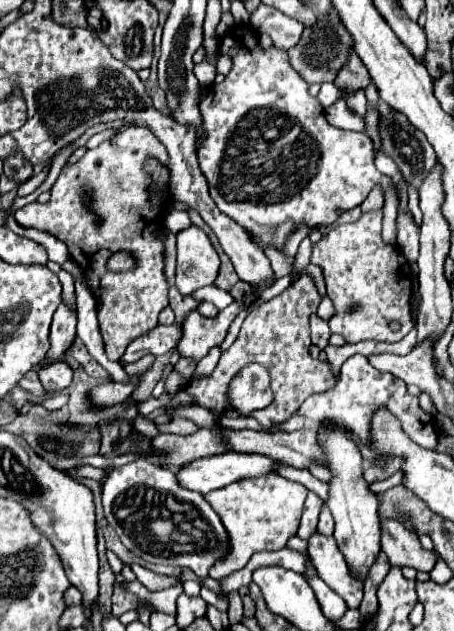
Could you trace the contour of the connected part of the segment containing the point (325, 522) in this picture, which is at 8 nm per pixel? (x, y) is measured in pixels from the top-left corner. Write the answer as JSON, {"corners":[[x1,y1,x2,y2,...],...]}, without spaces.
{"corners":[[324,507,324,511,320,513,320,523,318,523,318,531,320,533,324,533,324,535,332,535,332,531,334,531,334,523,332,523,332,515,326,511,326,507]]}

